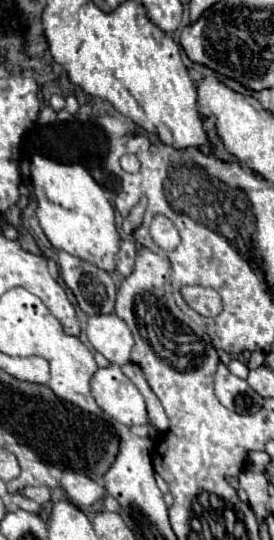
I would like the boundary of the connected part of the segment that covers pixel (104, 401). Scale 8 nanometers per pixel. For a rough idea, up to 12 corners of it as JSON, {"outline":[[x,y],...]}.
{"outline":[[119,365],[91,377],[101,411],[145,425],[145,401]]}

